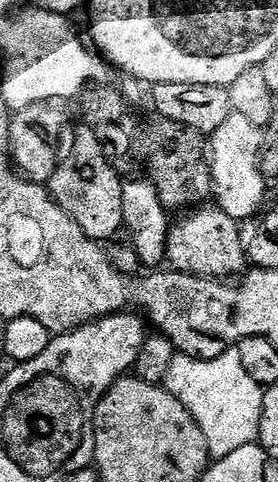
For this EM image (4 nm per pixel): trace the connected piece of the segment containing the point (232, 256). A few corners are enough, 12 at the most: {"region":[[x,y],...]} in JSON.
{"region":[[204,205],[172,223],[166,261],[231,278],[248,265],[238,221]]}

